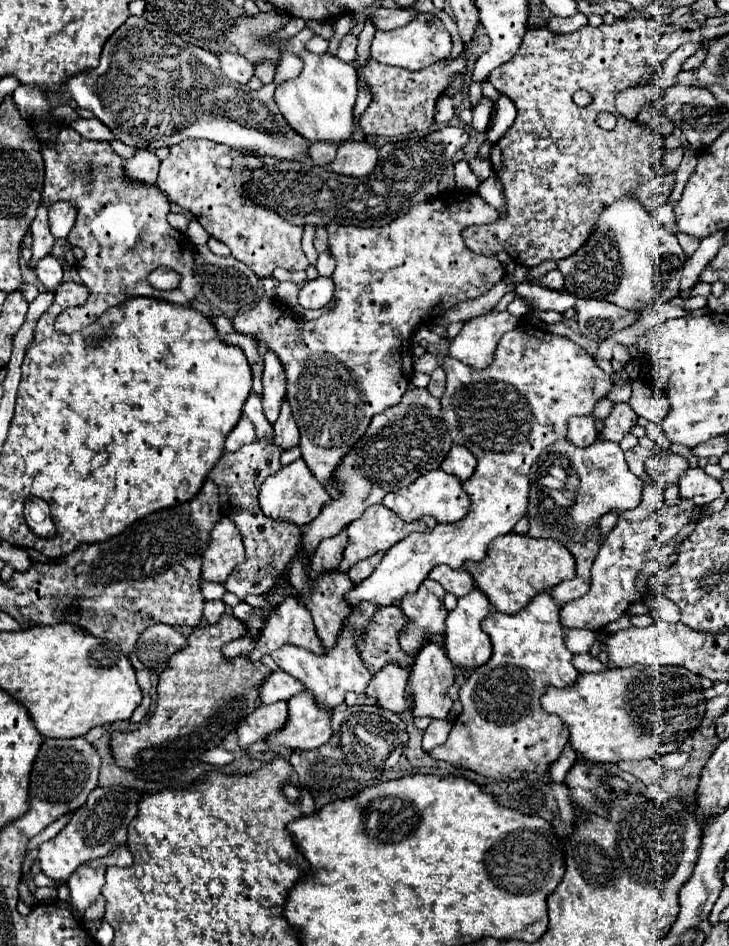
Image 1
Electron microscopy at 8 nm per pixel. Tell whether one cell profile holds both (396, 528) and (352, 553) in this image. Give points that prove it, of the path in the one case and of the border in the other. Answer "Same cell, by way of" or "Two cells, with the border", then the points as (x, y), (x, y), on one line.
Same cell, by way of (393, 534)

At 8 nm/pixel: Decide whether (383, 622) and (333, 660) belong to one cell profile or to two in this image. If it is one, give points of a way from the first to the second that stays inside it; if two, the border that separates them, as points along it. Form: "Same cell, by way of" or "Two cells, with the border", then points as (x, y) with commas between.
Two cells, with the border (372, 675), (365, 661), (361, 658), (358, 645), (360, 644), (361, 636), (370, 626), (370, 621), (373, 621), (380, 607)

